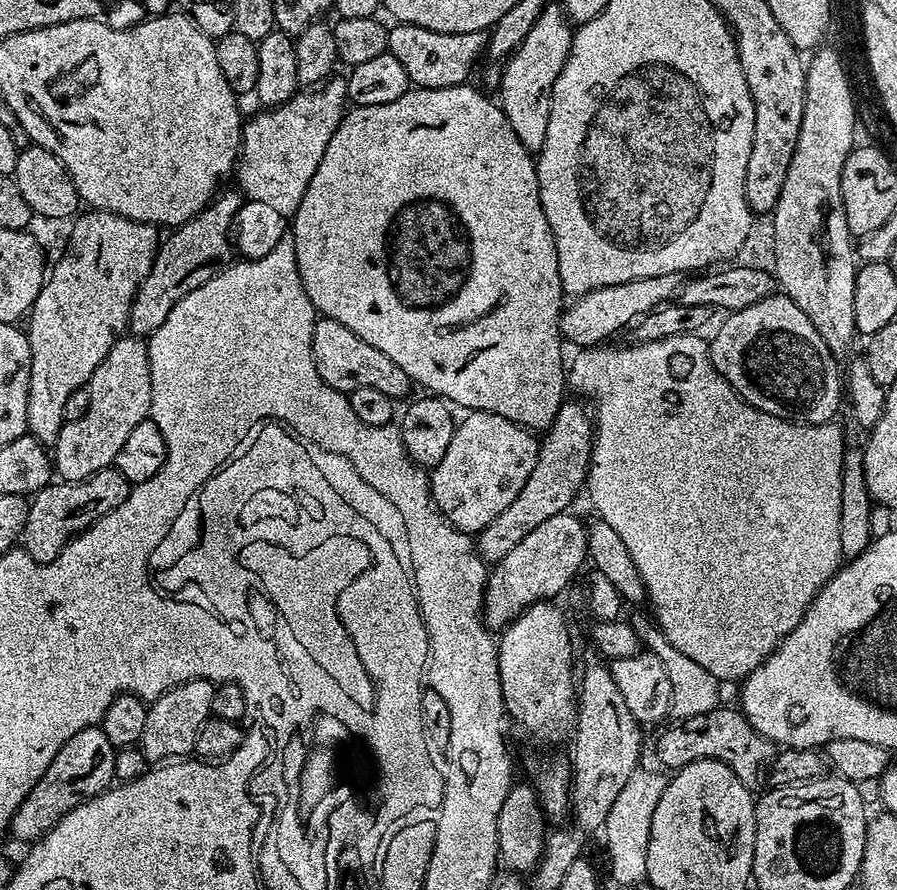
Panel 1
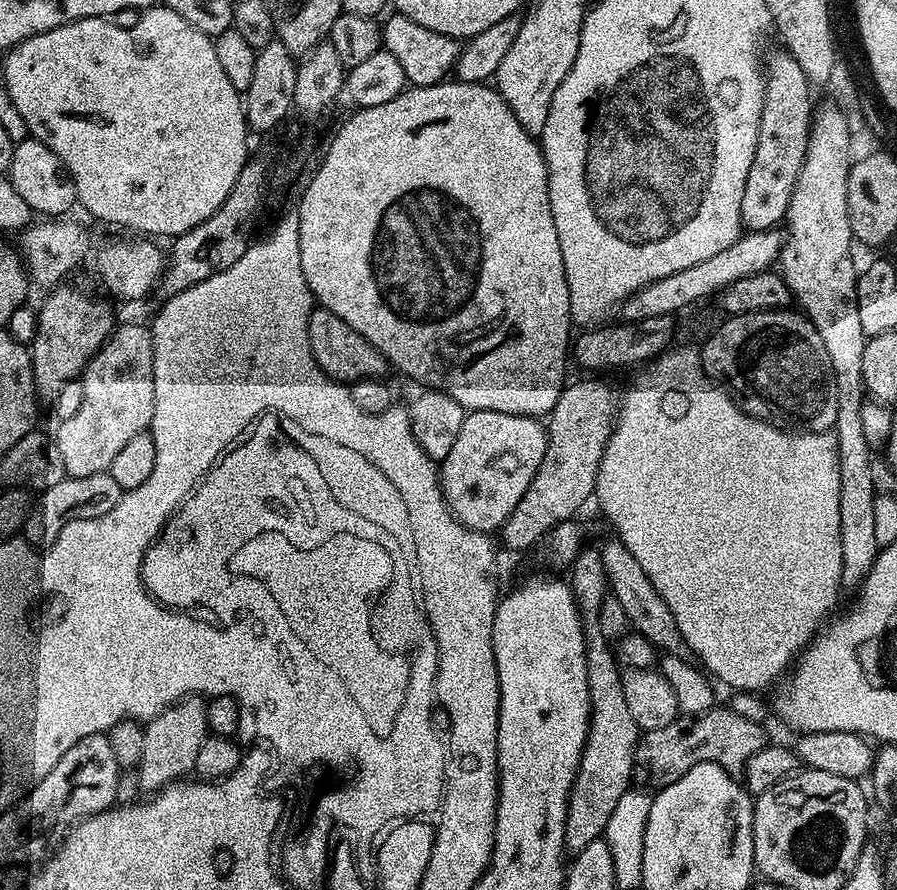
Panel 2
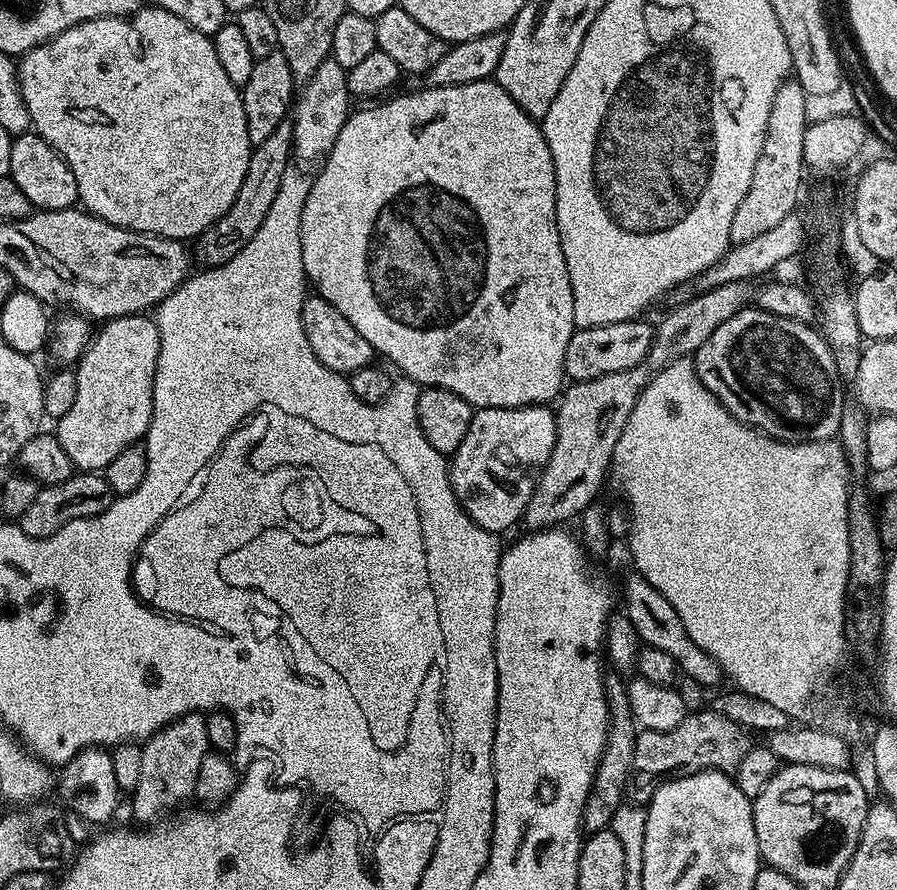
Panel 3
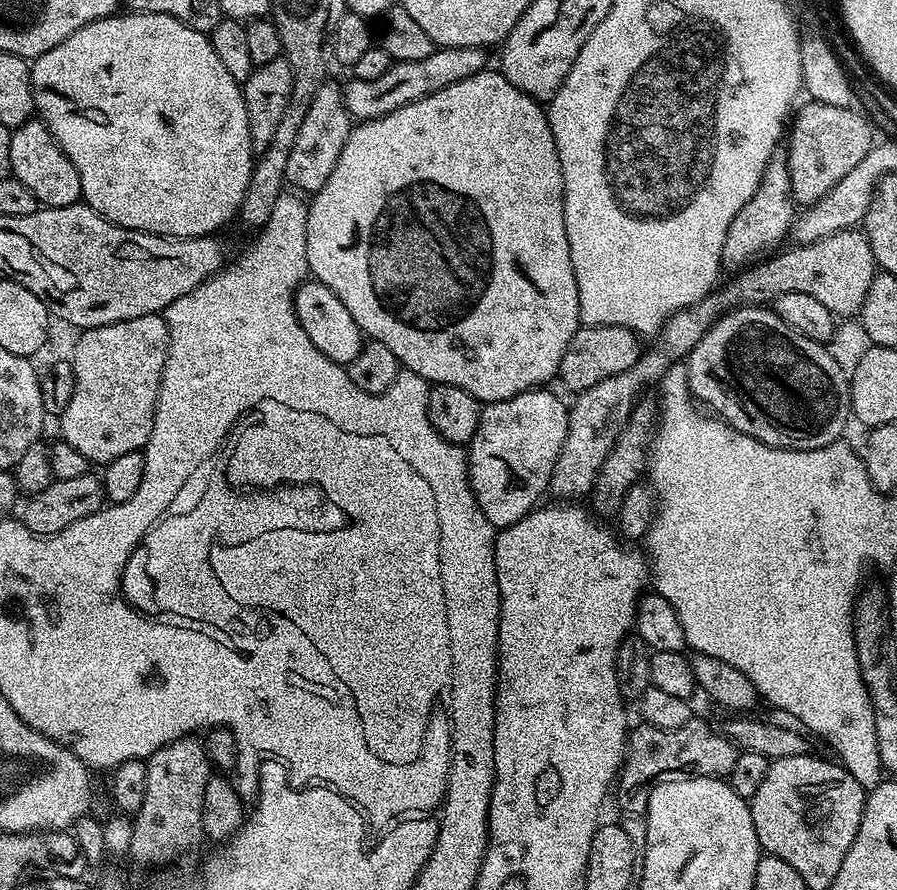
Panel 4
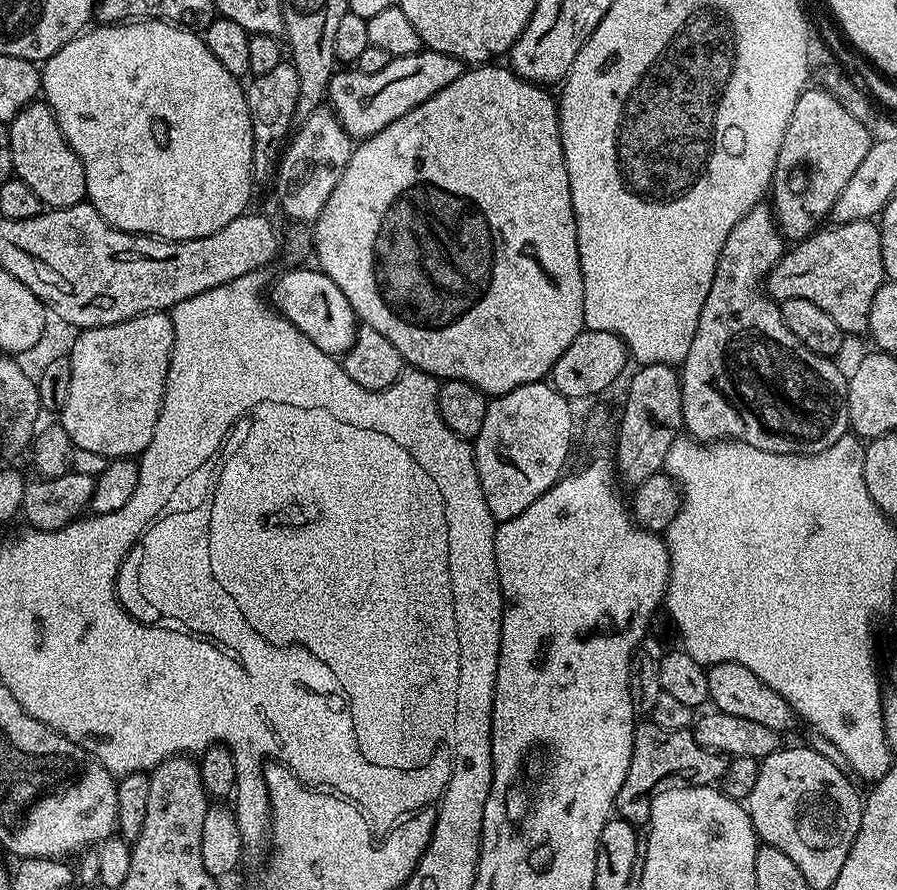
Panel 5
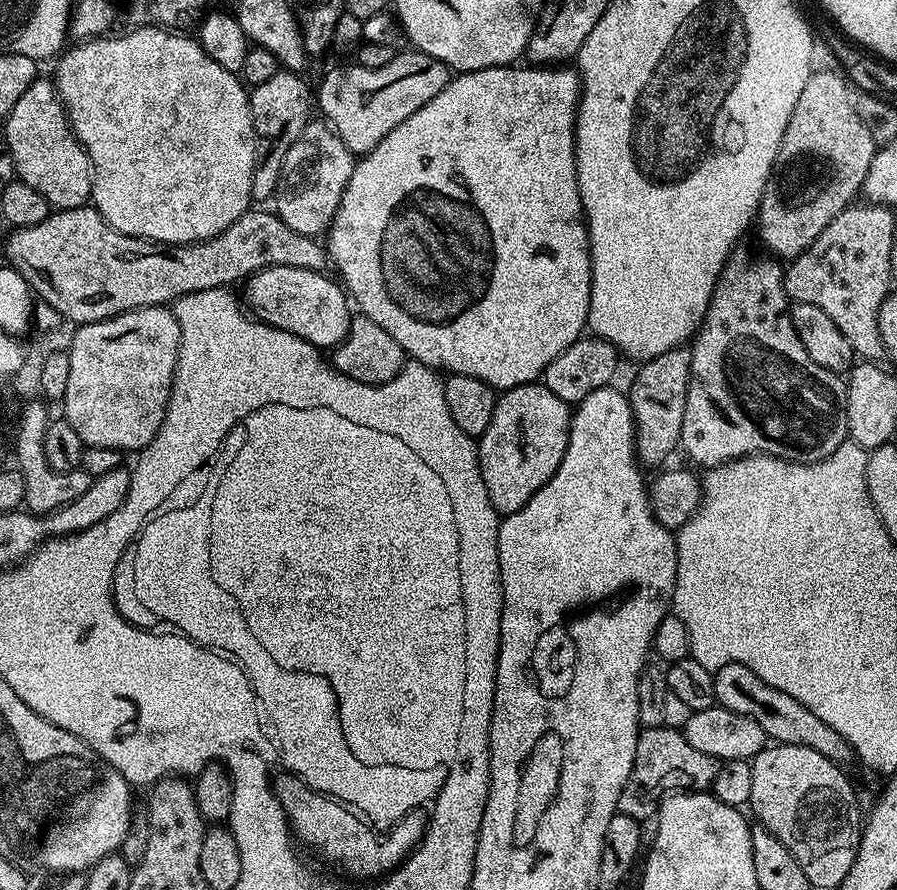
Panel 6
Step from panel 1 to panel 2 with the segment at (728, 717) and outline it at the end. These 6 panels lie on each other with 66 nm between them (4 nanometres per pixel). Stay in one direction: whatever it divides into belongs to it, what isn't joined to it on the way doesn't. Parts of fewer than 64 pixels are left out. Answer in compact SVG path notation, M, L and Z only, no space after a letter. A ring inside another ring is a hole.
M713 706L697 716L681 714L670 726L644 732L636 742L636 757L632 767L632 779L645 790L659 790L678 782L686 770L702 762L722 766L730 775L743 777L746 766L758 750L770 743L770 736L756 720L735 712L732 708Z

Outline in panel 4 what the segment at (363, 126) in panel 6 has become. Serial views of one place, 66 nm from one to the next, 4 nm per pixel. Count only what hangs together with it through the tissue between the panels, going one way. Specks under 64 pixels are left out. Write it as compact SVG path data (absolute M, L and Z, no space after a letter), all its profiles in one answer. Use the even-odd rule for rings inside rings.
M437 47L430 54L430 58L420 58L418 62L395 61L390 70L386 70L386 74L379 78L349 79L349 84L345 83L342 88L346 110L356 122L382 118L410 102L418 102L418 98L426 98L438 90L446 90L446 86L454 86L454 82L462 82L462 78L474 78L474 74L489 67L488 55L483 48Z

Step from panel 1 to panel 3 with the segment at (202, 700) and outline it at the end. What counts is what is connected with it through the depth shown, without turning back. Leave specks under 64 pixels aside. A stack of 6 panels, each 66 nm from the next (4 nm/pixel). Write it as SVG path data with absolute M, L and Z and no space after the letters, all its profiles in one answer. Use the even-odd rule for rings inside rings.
M200 714L178 718L143 741L142 778L138 778L138 786L130 793L135 823L151 826L173 810L187 805L187 800L195 797L198 770L209 751L206 722Z

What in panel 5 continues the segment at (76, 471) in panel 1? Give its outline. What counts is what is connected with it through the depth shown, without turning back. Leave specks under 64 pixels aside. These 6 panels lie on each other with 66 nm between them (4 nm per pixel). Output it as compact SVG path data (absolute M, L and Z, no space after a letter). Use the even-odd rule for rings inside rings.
M144 312L140 316L110 326L83 329L77 336L80 337L73 342L72 352L70 351L68 356L70 362L70 394L66 397L66 406L58 414L59 424L66 430L66 434L70 434L73 445L77 448L90 450L94 454L102 454L109 460L139 457L140 453L146 450L146 446L150 446L150 438L154 438L154 426L158 426L158 414L162 410L166 374L168 373L172 347L174 346L174 326L172 325L171 315L168 312Z

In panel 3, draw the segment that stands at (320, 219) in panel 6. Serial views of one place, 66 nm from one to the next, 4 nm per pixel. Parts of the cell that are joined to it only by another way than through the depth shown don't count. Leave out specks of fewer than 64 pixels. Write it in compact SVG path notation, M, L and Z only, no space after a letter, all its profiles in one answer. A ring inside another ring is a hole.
M331 58L324 60L314 74L299 89L290 112L292 121L292 151L301 165L312 166L323 161L334 146L338 134L342 134L342 126L350 115L350 93L348 90L348 73L345 68Z

